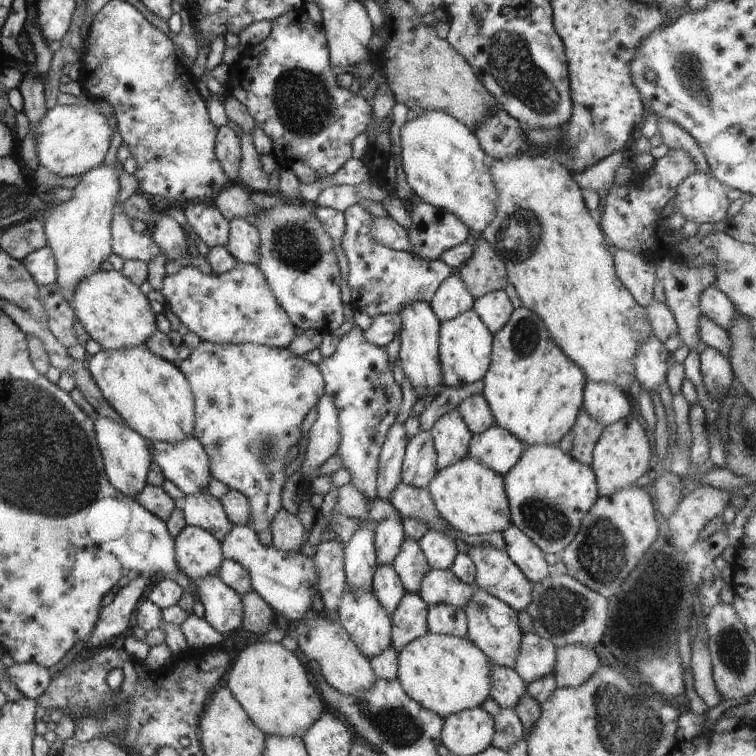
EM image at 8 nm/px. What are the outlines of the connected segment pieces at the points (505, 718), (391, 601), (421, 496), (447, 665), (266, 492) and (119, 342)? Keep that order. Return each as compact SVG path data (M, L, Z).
M500 707L493 716L495 722L494 736L491 744L496 748L508 752L511 746L516 746L525 738L524 728L515 710Z
M390 565L377 566L373 582L373 589L371 591L376 596L376 600L384 606L388 616L392 616L405 593L402 581L398 578L398 574L396 574L392 565Z
M400 481L400 484L394 488L389 501L394 505L402 519L422 520L428 526L428 531L434 530L434 532L440 532L440 534L446 534L448 538L452 538L458 553L468 552L468 544L458 539L454 530L447 528L446 522L436 510L436 505L428 488L408 486Z
M427 631L397 654L397 679L412 700L445 719L462 710L478 708L491 697L488 661L484 652L467 638Z
M200 341L198 347L192 351L183 361L181 361L179 369L184 373L188 384L190 384L190 390L192 396L194 396L195 404L195 416L196 422L194 423L194 437L196 437L202 448L206 451L209 458L209 468L212 478L220 480L222 484L226 484L228 488L242 492L248 502L250 502L250 528L254 532L260 532L260 530L266 530L269 528L272 518L276 516L276 513L282 508L281 496L284 483L287 481L290 469L288 468L287 456L290 448L298 445L299 440L302 438L302 422L306 418L306 414L316 406L318 399L324 393L323 376L320 369L312 364L308 359L304 357L294 356L290 352L290 348L276 348L266 345L258 345L254 343L244 344L214 344L206 341Z
M98 270L76 285L69 296L75 318L84 326L89 338L106 350L126 350L145 345L156 332L156 316L140 287L132 284L120 271Z

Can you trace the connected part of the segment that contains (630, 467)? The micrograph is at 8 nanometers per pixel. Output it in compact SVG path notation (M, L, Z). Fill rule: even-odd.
M628 416L604 427L592 452L591 467L595 472L597 493L600 497L612 496L619 490L630 488L645 472L650 471L654 457L654 445L651 433L644 430L640 422Z

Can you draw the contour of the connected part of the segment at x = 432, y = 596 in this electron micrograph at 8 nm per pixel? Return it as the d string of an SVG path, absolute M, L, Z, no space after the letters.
M431 568L422 578L419 595L426 606L445 604L465 610L473 592L474 585L460 582L451 569L434 570Z

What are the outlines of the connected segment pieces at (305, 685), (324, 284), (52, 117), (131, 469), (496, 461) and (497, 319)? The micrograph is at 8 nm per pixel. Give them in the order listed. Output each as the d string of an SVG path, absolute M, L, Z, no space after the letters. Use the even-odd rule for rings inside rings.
M261 638L240 651L237 660L233 661L230 670L228 670L224 683L242 705L248 718L252 720L252 724L259 728L265 736L298 736L298 738L303 738L304 733L308 732L308 728L327 709L319 694L308 681L306 668L294 655L294 652L286 650L280 643L263 642Z
M280 202L280 204L276 204L274 208L270 208L268 210L265 209L260 216L258 216L258 222L256 222L256 228L258 230L258 234L260 236L260 260L258 260L258 268L264 274L264 278L266 278L266 282L268 282L268 286L270 286L270 290L272 290L278 304L281 308L286 312L288 318L292 321L292 324L295 327L302 328L302 330L310 330L313 328L315 331L320 331L322 333L331 333L334 330L338 330L342 323L344 323L344 312L342 311L342 299L340 299L340 280L342 280L342 276L340 276L340 266L338 266L338 258L336 258L336 254L334 254L334 246L332 240L330 240L330 236L328 236L328 232L324 232L326 228L322 226L322 222L316 218L316 214L314 214L315 205L309 202L304 202L303 205L293 204L292 202Z
M86 104L54 106L47 110L32 130L36 142L36 158L40 167L61 177L77 179L85 172L102 166L110 148L110 138L114 134L108 118L96 108Z
M99 416L93 424L96 440L104 461L105 475L112 488L115 488L124 496L136 499L138 494L146 488L148 471L152 463L150 460L151 454L148 452L148 446L146 446L146 438L140 436L126 423L116 422L112 418Z
M494 424L488 430L472 435L467 458L487 466L498 475L506 476L520 460L523 447L514 434Z
M494 291L475 299L473 309L490 330L490 334L495 335L504 328L515 308L505 291Z

